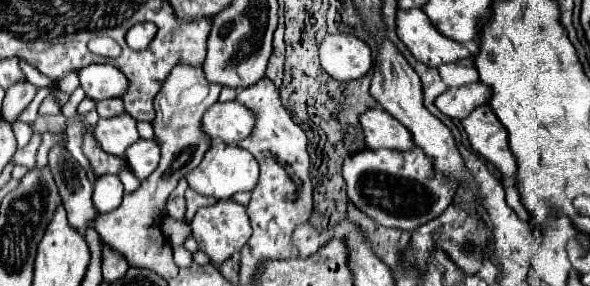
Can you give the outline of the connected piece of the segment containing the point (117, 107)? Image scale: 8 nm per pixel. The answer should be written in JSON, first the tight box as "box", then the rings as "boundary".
{"box":[96,100,124,118],"boundary":[[[102,100],[100,104],[96,104],[96,110],[100,118],[114,118],[124,114],[124,104],[122,100]]]}

